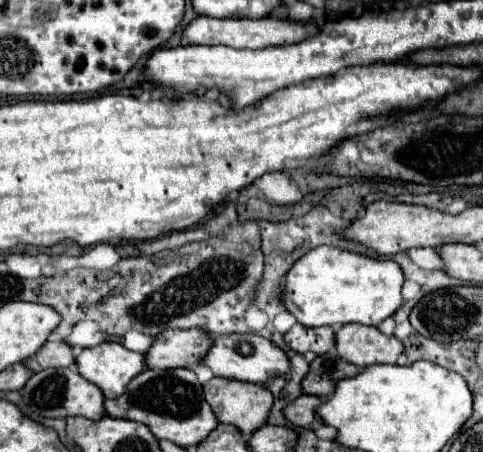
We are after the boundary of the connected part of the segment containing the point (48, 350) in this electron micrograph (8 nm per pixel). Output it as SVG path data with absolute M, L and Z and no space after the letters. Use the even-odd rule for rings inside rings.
M48 341L44 345L44 349L40 349L36 355L32 355L26 365L32 371L42 371L46 367L74 367L76 365L76 357L70 349L68 343L60 341Z

